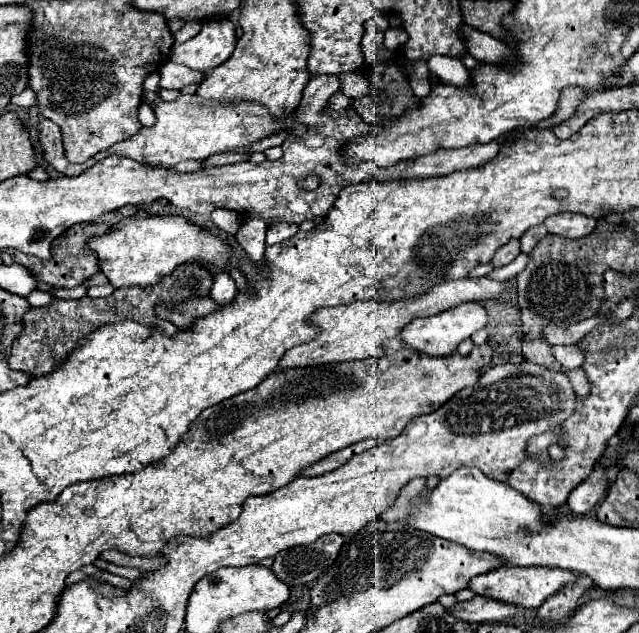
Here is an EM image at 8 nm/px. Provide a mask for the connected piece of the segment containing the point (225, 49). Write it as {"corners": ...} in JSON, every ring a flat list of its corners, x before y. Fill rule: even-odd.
{"corners":[[227,18,204,21,193,39,173,45,169,59,193,71,207,73,231,57,237,41,235,29]]}

